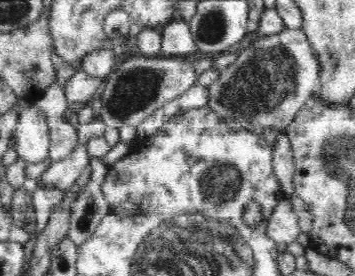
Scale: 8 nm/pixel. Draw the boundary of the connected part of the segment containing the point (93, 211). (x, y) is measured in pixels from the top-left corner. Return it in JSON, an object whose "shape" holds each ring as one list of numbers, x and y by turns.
{"shape":[[90,157,89,164,93,170,91,179,87,181,87,187,79,191,77,199,73,201,71,213,66,217,70,223,68,237,78,247,93,235,101,219,111,211,102,192,108,167,103,164,101,158,95,157]]}

